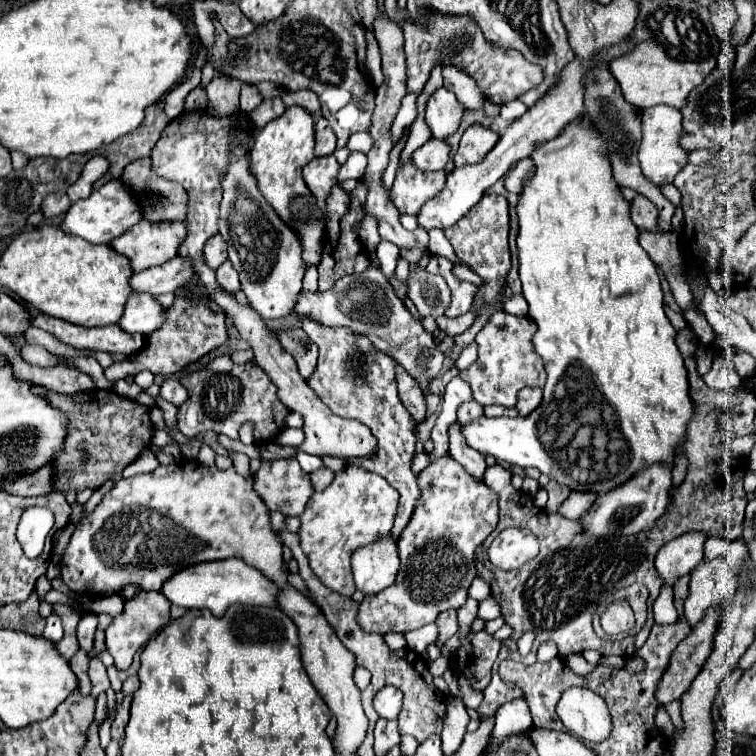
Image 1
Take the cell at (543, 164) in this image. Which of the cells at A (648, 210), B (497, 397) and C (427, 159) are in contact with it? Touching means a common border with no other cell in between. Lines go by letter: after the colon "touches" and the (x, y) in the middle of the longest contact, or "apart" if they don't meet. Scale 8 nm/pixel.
A: touches (632, 219)
B: touches (537, 351)
C: apart

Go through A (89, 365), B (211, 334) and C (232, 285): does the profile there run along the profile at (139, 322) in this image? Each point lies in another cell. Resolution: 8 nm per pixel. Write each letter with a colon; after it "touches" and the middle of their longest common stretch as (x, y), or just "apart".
A: apart
B: touches (161, 325)
C: apart

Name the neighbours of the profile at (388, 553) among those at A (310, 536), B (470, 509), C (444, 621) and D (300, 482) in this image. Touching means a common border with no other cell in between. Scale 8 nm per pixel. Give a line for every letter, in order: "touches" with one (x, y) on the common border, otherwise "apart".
A: touches (354, 552)
B: touches (396, 572)
C: apart
D: apart

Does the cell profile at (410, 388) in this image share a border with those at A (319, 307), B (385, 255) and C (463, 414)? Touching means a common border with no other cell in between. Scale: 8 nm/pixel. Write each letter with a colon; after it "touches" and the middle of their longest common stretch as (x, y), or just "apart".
A: touches (413, 377)
B: apart
C: apart

